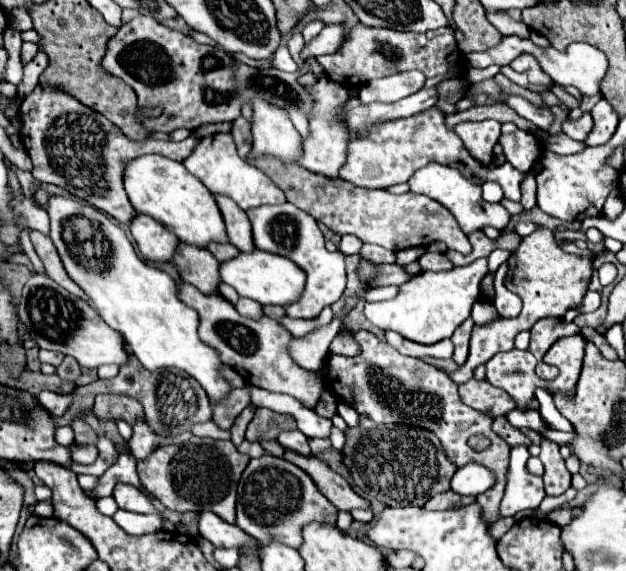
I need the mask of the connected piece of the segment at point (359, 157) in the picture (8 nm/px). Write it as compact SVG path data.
M437 108L425 110L423 114L415 114L409 118L399 118L385 122L377 126L367 138L351 138L349 148L347 148L347 162L341 168L339 176L345 178L347 182L353 182L355 186L363 188L381 188L381 182L407 182L419 168L423 168L429 162L439 162L445 166L459 168L467 178L471 178L475 184L483 184L487 180L495 180L503 188L503 196L509 200L521 200L519 184L525 178L523 172L515 170L509 162L487 170L483 164L475 162L461 138L449 130L443 122L443 112Z

